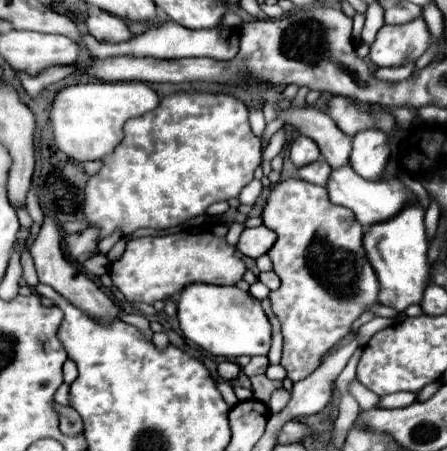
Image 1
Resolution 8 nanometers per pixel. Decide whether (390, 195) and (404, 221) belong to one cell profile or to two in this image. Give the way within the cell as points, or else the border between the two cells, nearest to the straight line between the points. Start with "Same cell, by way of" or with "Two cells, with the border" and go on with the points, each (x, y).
Two cells, with the border (365, 230), (369, 229), (373, 224), (392, 220), (409, 204), (418, 203)

